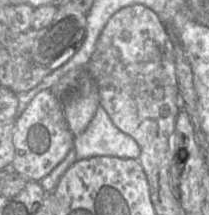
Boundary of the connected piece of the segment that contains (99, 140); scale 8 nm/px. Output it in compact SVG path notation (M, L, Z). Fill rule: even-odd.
M99 105L86 129L73 138L73 147L69 150L65 158L47 176L40 180L40 185L46 193L53 192L62 175L77 160L99 156L138 159L139 155L140 147L137 142L132 137L119 130L112 123L104 108Z

